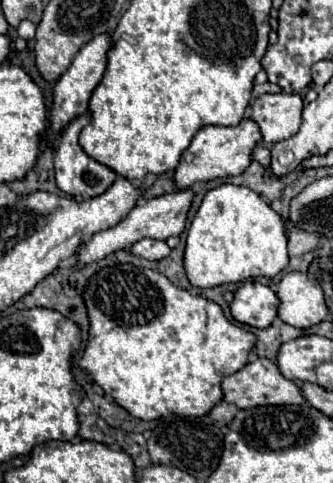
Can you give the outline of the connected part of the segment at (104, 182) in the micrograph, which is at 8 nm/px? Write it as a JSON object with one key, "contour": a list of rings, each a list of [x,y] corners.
{"contour":[[[89,111],[83,113],[83,115],[79,115],[77,119],[73,119],[73,121],[63,129],[61,139],[59,139],[59,147],[57,147],[57,153],[55,153],[55,179],[57,179],[59,189],[61,189],[63,193],[67,193],[67,195],[81,197],[81,199],[101,195],[101,193],[107,191],[107,189],[113,185],[113,181],[117,179],[117,175],[115,175],[109,167],[105,167],[105,165],[97,163],[95,159],[91,159],[91,157],[81,149],[81,145],[79,145],[79,133],[81,133],[81,129],[83,129],[89,121],[91,121],[91,113],[89,113]]]}

